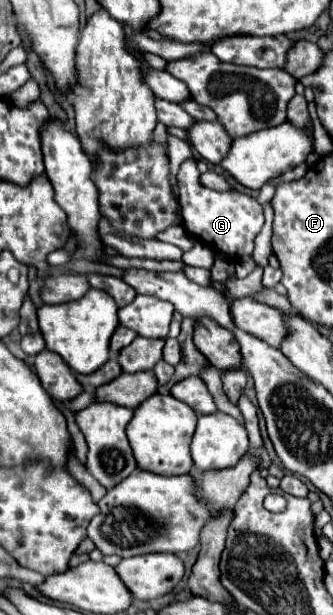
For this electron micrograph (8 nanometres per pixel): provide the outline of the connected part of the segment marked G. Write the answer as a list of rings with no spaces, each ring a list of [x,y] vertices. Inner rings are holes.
[[[186,160],[180,164],[178,172],[178,186],[180,186],[180,204],[182,204],[182,226],[202,240],[204,244],[216,246],[220,254],[226,254],[230,258],[248,256],[254,250],[254,238],[258,236],[264,214],[262,206],[256,198],[240,192],[216,192],[210,188],[204,188],[200,184],[200,172],[196,168],[196,160]]]

